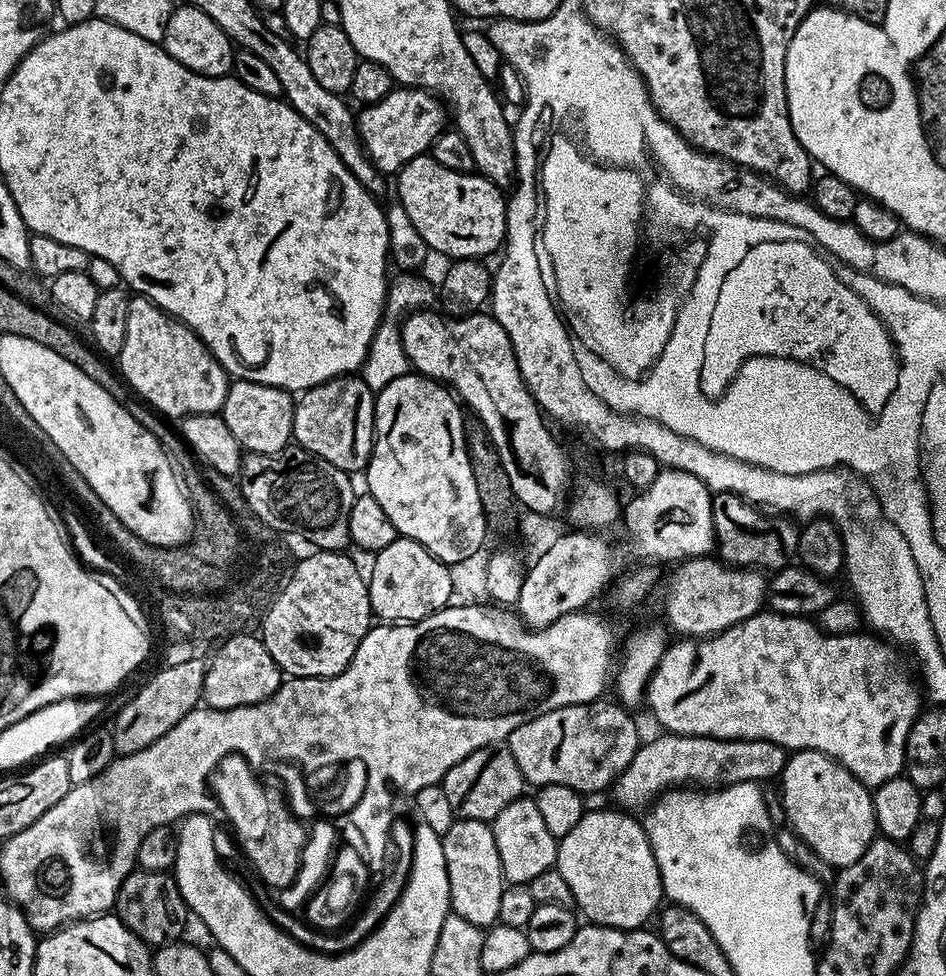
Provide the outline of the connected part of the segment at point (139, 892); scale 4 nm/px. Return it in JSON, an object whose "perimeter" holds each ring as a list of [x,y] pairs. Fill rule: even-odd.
{"perimeter":[[[143,870],[133,871],[124,879],[116,896],[114,912],[134,935],[149,946],[167,946],[179,941],[183,937],[180,935],[184,932],[184,919],[190,916],[180,888],[171,875]]]}

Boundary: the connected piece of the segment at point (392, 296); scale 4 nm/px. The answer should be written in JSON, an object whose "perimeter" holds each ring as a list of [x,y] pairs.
{"perimeter":[[[395,271],[389,279],[387,298],[384,302],[384,313],[377,328],[377,334],[368,348],[367,358],[360,371],[360,377],[373,392],[384,389],[390,382],[398,377],[407,375],[410,370],[408,355],[402,346],[401,328],[404,317],[414,312],[426,310],[435,304],[438,292],[422,277],[421,273],[415,271]]]}

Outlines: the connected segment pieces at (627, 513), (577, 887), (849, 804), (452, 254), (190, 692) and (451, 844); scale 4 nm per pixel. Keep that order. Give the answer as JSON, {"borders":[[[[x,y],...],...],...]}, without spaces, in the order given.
{"borders":[[[[673,466],[665,467],[656,475],[654,482],[650,482],[648,488],[643,489],[632,501],[625,503],[622,508],[622,524],[628,527],[628,552],[636,559],[636,562],[651,562],[653,565],[675,565],[685,560],[698,560],[709,555],[713,551],[716,535],[714,534],[714,522],[712,521],[713,493],[702,481],[687,470]]],[[[589,811],[584,815],[578,826],[574,826],[574,830],[570,830],[570,834],[559,841],[555,867],[560,869],[562,878],[566,878],[575,907],[581,913],[584,911],[592,919],[589,921],[593,925],[636,930],[647,925],[644,923],[647,922],[648,915],[657,911],[656,903],[662,900],[662,885],[652,847],[648,844],[647,831],[641,825],[639,828],[630,817],[623,816],[628,814],[620,812]]],[[[796,750],[784,763],[784,771],[778,777],[780,792],[784,795],[784,812],[788,815],[791,831],[795,832],[825,865],[833,864],[836,870],[848,868],[871,846],[878,829],[874,818],[872,792],[855,780],[837,760],[825,752]]],[[[425,154],[406,162],[396,180],[399,202],[414,224],[414,229],[422,236],[433,253],[441,252],[452,260],[475,260],[488,258],[491,252],[499,253],[508,234],[508,205],[505,193],[494,182],[471,172],[455,172],[447,169],[430,154]]],[[[195,658],[181,665],[161,667],[161,672],[121,710],[110,724],[116,756],[132,756],[161,740],[183,716],[201,703],[204,695],[205,661]]],[[[457,819],[443,836],[448,871],[448,899],[455,915],[477,926],[492,926],[500,918],[500,899],[506,887],[491,827],[482,820]]]]}

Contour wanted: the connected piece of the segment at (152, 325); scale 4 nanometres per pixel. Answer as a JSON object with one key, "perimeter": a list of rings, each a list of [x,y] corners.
{"perimeter":[[[132,296],[130,319],[126,321],[126,346],[122,346],[118,363],[119,375],[126,381],[129,389],[165,417],[183,418],[194,414],[219,413],[226,402],[230,377],[214,359],[212,351],[181,320],[168,315],[145,296]]]}

